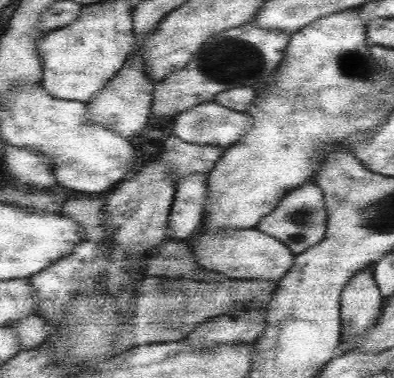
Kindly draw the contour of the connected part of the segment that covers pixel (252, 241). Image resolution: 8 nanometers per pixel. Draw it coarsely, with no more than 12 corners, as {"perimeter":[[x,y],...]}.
{"perimeter":[[255,229],[189,241],[231,281],[279,283],[295,253]]}

